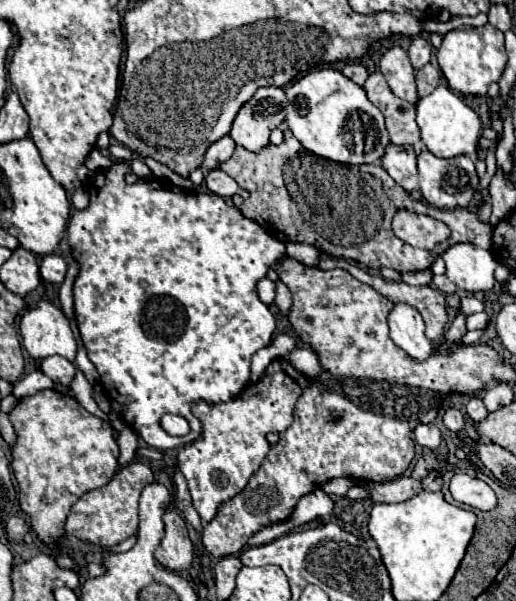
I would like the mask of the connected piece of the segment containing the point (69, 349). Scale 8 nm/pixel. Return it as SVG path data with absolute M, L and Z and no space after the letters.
M39 301L33 309L25 309L19 323L19 333L23 347L33 359L61 355L71 363L75 361L77 341L69 319L53 303Z

